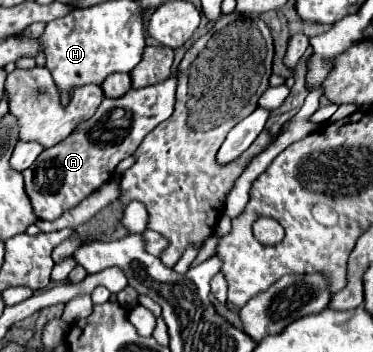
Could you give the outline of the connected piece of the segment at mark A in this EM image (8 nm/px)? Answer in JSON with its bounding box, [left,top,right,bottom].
[22,77,176,221]

